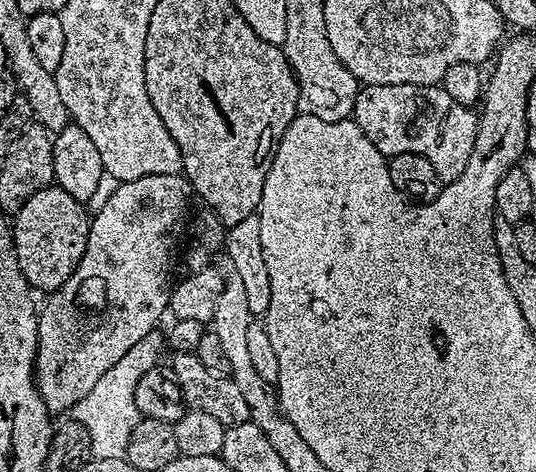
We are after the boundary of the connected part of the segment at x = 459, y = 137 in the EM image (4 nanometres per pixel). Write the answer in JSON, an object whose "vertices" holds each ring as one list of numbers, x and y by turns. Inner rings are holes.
{"vertices":[[418,84,361,85,356,93,351,121,362,128,364,135,385,156,414,152,430,160,441,183,458,180,470,164,470,152,474,152,474,136,478,114,471,106,450,100,443,85,419,86]]}

